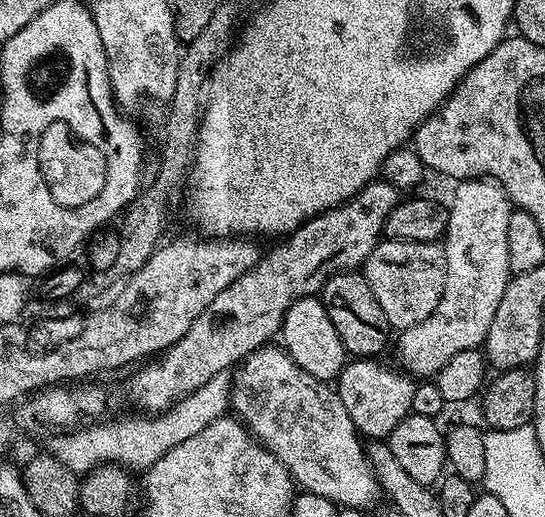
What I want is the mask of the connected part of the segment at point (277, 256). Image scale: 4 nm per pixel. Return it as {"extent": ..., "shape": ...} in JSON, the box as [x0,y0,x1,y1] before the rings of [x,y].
{"extent":[128,180,402,415],"shape":[[[377,180],[363,186],[354,197],[343,202],[341,206],[330,208],[314,216],[309,222],[302,223],[298,229],[279,241],[282,243],[274,247],[269,254],[268,251],[263,253],[258,264],[250,268],[250,272],[238,276],[238,280],[234,280],[230,288],[218,292],[218,296],[210,300],[206,312],[202,312],[202,316],[198,316],[198,320],[190,324],[190,332],[186,332],[182,340],[178,340],[169,350],[153,357],[137,369],[141,370],[128,382],[128,396],[133,404],[142,409],[139,411],[145,415],[163,414],[181,398],[202,388],[202,384],[206,384],[214,376],[229,371],[230,366],[235,367],[260,347],[269,345],[279,335],[284,313],[288,311],[290,304],[319,295],[330,276],[363,267],[370,252],[374,252],[374,248],[382,240],[384,225],[388,222],[390,212],[394,212],[394,208],[401,201],[402,194],[397,187],[390,182]]]}

